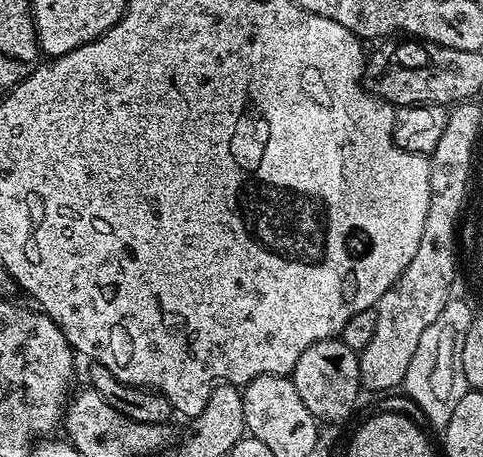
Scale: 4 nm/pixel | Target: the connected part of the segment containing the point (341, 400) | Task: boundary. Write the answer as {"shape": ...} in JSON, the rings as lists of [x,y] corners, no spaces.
{"shape":[[[342,338],[322,339],[309,345],[309,349],[297,357],[297,365],[289,378],[295,383],[297,393],[301,393],[305,409],[309,409],[320,424],[343,423],[354,413],[361,392],[359,357],[356,351],[343,343]]]}

